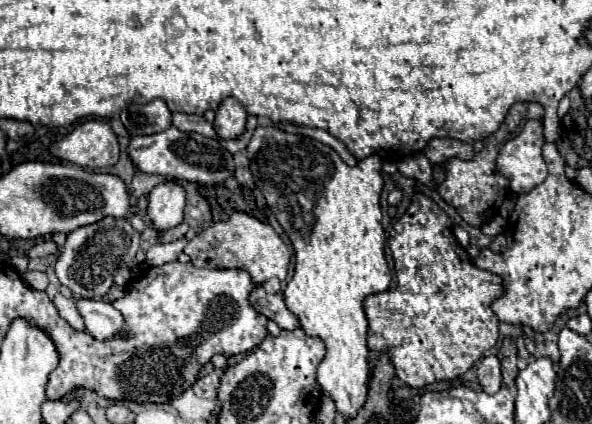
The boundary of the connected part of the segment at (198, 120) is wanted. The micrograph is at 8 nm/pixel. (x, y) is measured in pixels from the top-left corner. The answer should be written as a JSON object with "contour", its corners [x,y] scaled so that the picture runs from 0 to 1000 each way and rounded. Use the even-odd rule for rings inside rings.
{"contour":[[[297,264],[294,269],[294,288],[291,288],[301,307],[307,311],[334,311],[341,321],[351,325],[368,325],[358,292],[345,283],[345,274],[331,274],[331,269],[311,269],[311,264]]]}

